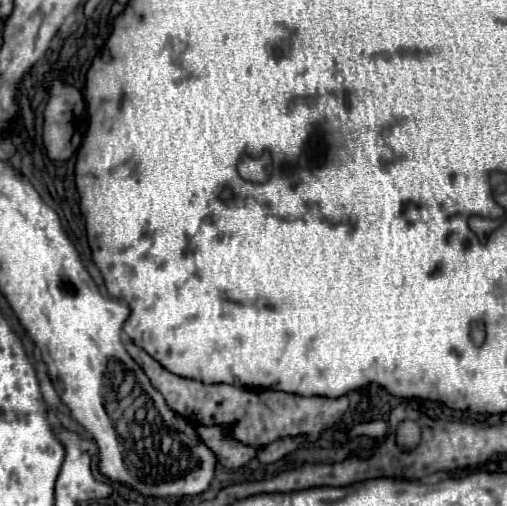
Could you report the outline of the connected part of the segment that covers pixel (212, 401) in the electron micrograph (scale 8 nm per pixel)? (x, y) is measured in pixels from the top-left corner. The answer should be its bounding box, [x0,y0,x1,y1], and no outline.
[123,334,349,446]

